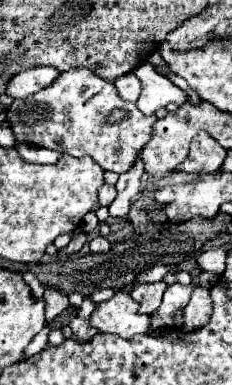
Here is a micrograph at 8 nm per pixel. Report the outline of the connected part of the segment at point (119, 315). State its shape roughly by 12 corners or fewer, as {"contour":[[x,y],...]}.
{"contour":[[126,292],[96,304],[92,324],[120,338],[148,334],[150,318]]}

